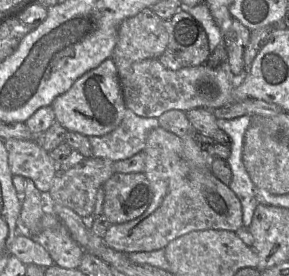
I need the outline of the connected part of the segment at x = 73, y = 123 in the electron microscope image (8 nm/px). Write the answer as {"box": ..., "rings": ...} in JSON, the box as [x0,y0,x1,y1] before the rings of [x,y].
{"box":[52,58,126,136],"rings":[[[112,58],[78,78],[72,87],[52,102],[55,120],[67,131],[84,136],[104,136],[115,130],[126,112],[122,88],[116,63]]]}

